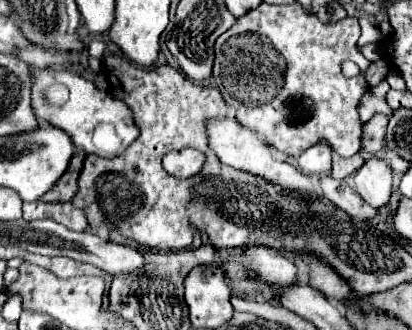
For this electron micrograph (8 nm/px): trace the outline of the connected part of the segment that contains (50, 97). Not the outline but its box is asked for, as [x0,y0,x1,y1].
[29,66,139,158]

